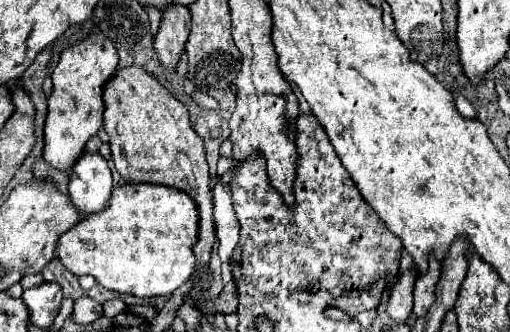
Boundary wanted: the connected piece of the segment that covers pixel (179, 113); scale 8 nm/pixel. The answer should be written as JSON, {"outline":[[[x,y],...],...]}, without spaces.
{"outline":[[[127,67],[105,85],[105,131],[109,133],[109,147],[119,175],[127,183],[155,183],[175,187],[187,193],[199,209],[199,235],[193,245],[197,259],[199,281],[195,287],[205,289],[211,281],[209,259],[215,243],[213,227],[213,199],[209,189],[209,167],[205,161],[203,139],[193,131],[187,107],[177,101],[165,87],[159,87],[151,75],[139,67]]]}

